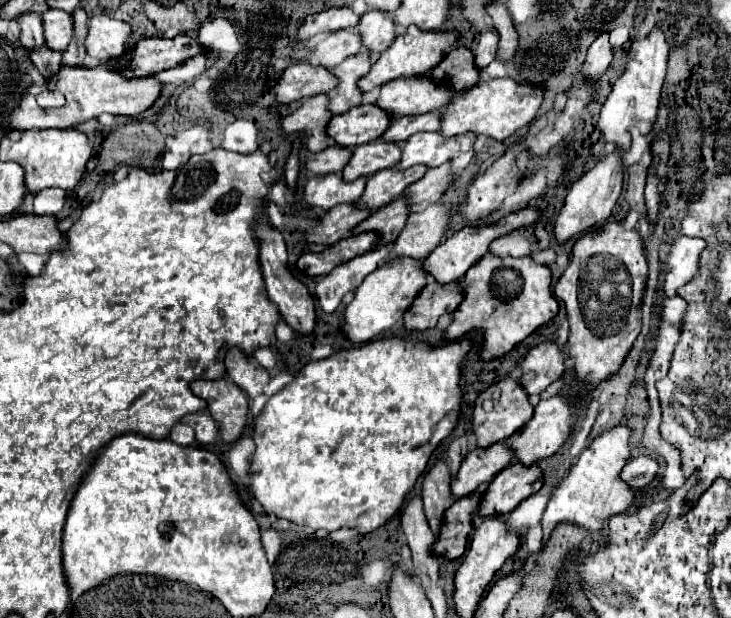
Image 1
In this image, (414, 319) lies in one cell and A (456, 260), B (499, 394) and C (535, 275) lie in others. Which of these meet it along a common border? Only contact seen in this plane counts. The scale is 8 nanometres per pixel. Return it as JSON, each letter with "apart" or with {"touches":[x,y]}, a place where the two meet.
{"A":{"touches":[446,282]},"B":"apart","C":{"touches":[464,296]}}

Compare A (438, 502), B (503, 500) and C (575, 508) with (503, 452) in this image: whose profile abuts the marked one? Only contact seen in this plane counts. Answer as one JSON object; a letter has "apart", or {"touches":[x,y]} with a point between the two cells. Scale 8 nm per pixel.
{"A":{"touches":[451,491]},"B":{"touches":[498,473]},"C":"apart"}

